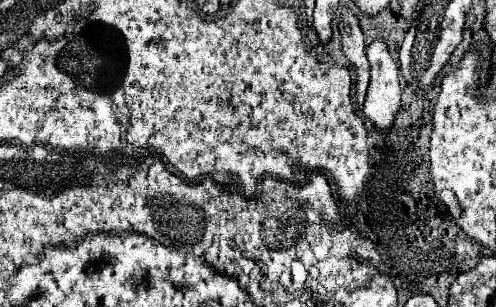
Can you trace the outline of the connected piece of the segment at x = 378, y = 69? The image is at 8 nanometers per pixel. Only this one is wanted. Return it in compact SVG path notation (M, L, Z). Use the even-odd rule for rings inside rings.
M374 40L368 46L368 62L370 62L370 86L362 112L374 122L378 132L388 132L400 108L398 66L382 40Z

